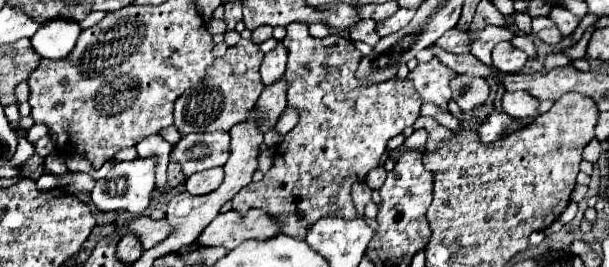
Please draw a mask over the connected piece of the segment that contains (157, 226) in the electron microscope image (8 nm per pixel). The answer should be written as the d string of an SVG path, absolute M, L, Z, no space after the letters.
M141 216L141 218L133 218L119 232L127 234L129 230L133 230L133 234L137 234L137 238L141 238L141 246L145 246L145 250L149 250L149 248L157 246L159 242L163 242L173 232L173 226L165 218L153 220L149 216Z

